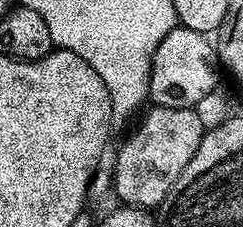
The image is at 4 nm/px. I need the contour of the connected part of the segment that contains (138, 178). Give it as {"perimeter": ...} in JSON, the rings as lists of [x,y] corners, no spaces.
{"perimeter":[[[157,105],[151,109],[116,156],[114,190],[116,186],[119,201],[125,206],[159,207],[167,199],[170,188],[174,188],[178,176],[182,176],[186,164],[194,160],[194,152],[198,152],[198,144],[206,133],[195,109]]]}

